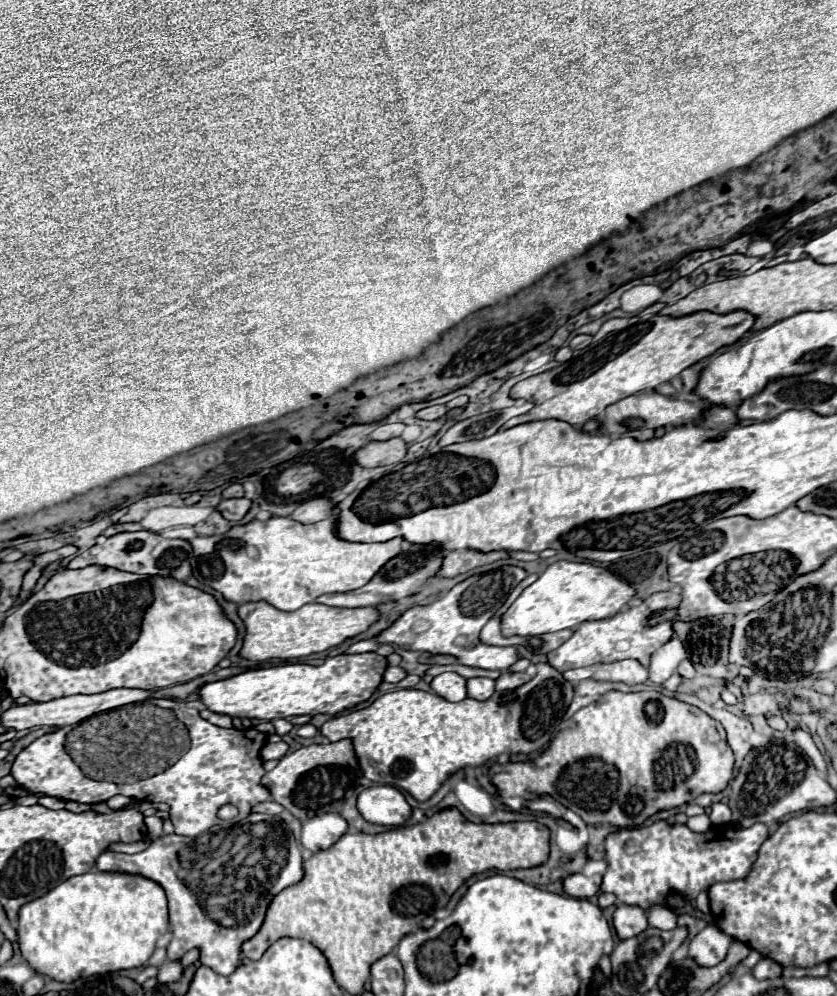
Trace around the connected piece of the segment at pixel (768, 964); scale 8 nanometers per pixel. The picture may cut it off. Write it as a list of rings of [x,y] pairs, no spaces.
[[[763,958],[755,968],[753,968],[753,976],[759,980],[767,980],[767,978],[779,978],[781,976],[781,966],[769,958]]]

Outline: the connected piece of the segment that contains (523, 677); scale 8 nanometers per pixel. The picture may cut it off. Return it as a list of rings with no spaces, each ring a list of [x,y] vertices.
[[[503,672],[501,678],[497,680],[497,690],[511,690],[511,688],[517,688],[519,684],[525,684],[527,680],[529,680],[527,672],[517,672],[517,674]]]

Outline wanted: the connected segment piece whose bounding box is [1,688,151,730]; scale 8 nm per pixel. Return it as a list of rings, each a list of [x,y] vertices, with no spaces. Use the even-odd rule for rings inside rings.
[[[119,688],[119,690],[107,690],[101,694],[89,694],[89,696],[67,696],[67,698],[59,698],[59,700],[49,700],[49,702],[31,702],[27,706],[13,706],[7,712],[1,714],[1,724],[5,728],[13,728],[13,730],[27,730],[27,728],[35,728],[35,726],[75,726],[95,714],[113,710],[113,708],[121,708],[127,704],[137,704],[143,700],[151,698],[151,690],[139,690],[139,688]]]

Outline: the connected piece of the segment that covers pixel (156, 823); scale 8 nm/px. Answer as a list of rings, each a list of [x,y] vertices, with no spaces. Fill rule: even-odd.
[[[149,816],[149,818],[145,818],[145,824],[147,824],[147,828],[149,828],[149,840],[157,840],[163,832],[161,832],[161,818],[157,818],[157,816]]]

